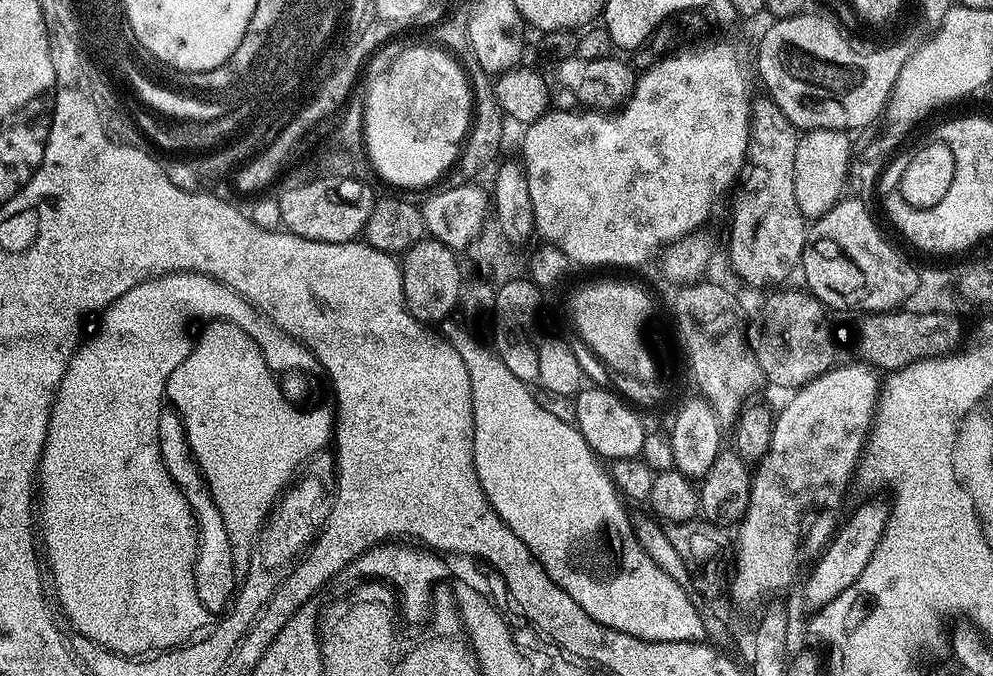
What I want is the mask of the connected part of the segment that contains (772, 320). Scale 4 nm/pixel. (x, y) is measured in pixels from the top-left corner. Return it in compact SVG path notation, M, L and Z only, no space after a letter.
M787 288L767 293L769 296L757 310L756 317L747 321L746 335L748 349L758 362L761 377L776 388L795 390L830 371L838 357L836 344L832 341L832 328L820 320L822 305L819 298L807 290L799 292L796 288Z

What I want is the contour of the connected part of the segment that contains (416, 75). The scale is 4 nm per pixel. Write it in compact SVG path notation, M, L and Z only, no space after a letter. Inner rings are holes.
M390 42L385 46L379 48L375 54L370 58L369 62L366 66L366 71L364 74L364 80L366 76L366 102L364 104L364 134L362 130L362 142L366 144L366 150L368 152L368 156L370 158L370 162L373 168L376 170L377 174L381 176L381 178L400 188L422 188L424 186L428 186L434 183L452 164L453 166L459 161L460 151L463 148L463 143L467 139L468 129L471 128L472 114L474 111L474 93L471 89L471 81L467 77L467 73L463 69L463 65L454 57L452 54L437 45L434 46L406 46L404 48L398 49L395 45L396 43Z

